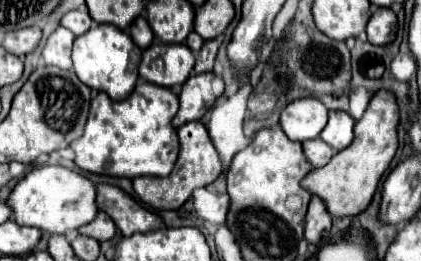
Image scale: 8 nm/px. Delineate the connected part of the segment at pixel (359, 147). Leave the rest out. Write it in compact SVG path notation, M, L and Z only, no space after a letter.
M379 90L371 98L365 114L355 122L355 140L351 142L351 146L337 152L329 164L311 170L303 178L303 186L311 194L319 196L333 216L355 216L363 212L369 206L383 172L389 168L395 156L399 144L397 126L399 126L397 98L389 90Z

